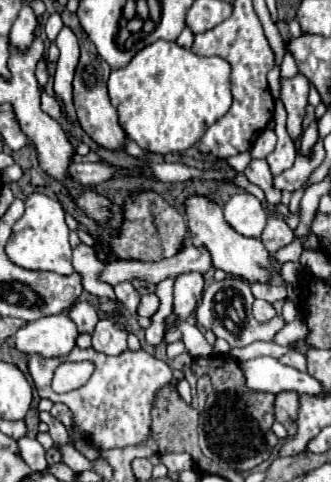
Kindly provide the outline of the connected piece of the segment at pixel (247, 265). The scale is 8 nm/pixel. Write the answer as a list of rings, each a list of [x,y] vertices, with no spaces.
[[[191,196],[187,200],[187,216],[189,216],[189,230],[191,242],[195,246],[207,246],[213,258],[213,266],[221,268],[233,276],[241,276],[247,282],[261,282],[267,284],[273,278],[273,260],[269,250],[263,246],[259,238],[245,238],[235,232],[223,218],[223,212],[215,202],[207,196]]]

